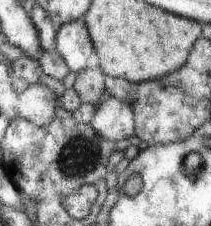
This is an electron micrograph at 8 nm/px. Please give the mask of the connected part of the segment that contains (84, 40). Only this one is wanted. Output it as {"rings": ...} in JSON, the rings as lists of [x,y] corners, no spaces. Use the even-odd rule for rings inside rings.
{"rings":[[[82,19],[62,23],[54,35],[54,50],[64,60],[69,71],[86,68],[93,47]]]}

